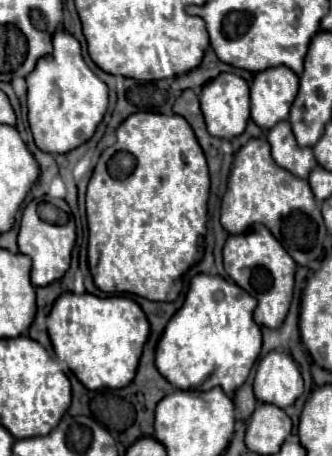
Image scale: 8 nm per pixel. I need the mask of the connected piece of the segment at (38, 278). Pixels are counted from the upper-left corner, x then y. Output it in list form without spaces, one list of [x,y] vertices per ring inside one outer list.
[[[34,199],[22,211],[22,221],[20,221],[20,231],[18,231],[18,249],[32,259],[32,285],[44,287],[60,279],[70,267],[70,253],[76,241],[76,227],[72,221],[62,227],[50,225],[38,217],[36,207],[38,207],[38,201]]]

